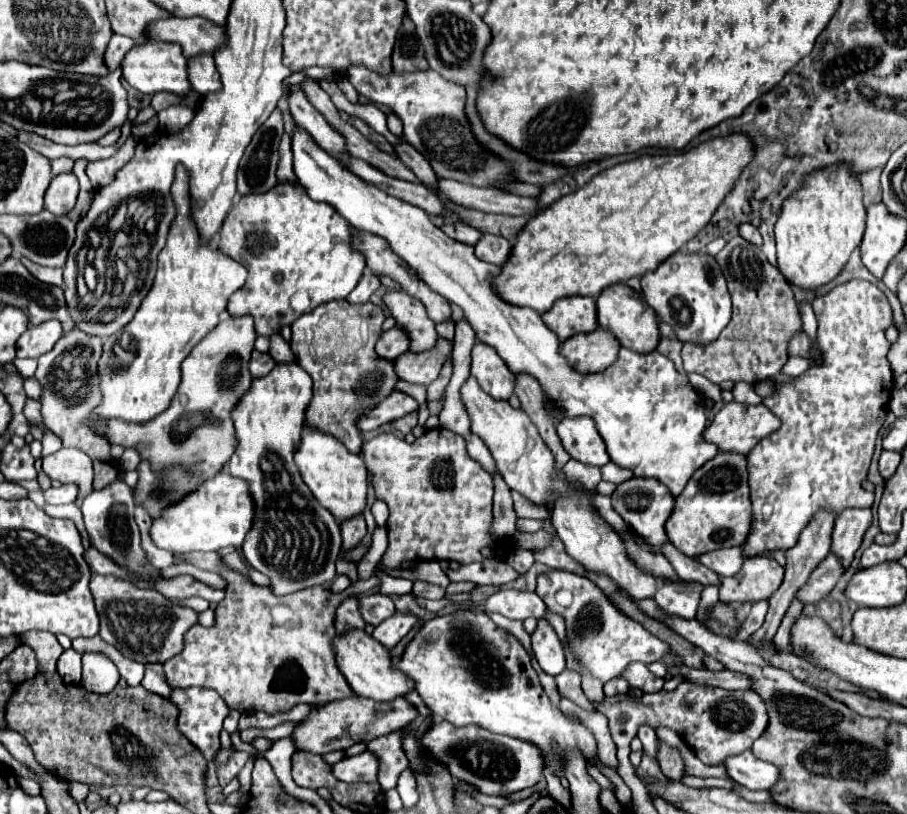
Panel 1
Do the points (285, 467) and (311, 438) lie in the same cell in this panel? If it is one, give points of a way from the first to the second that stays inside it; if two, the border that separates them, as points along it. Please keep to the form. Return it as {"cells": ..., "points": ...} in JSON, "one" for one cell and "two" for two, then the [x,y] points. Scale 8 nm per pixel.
{"cells":"two","points":[[306,423],[303,424],[301,441],[293,456],[294,461],[304,483],[318,500],[318,503],[328,509],[340,522]]}

